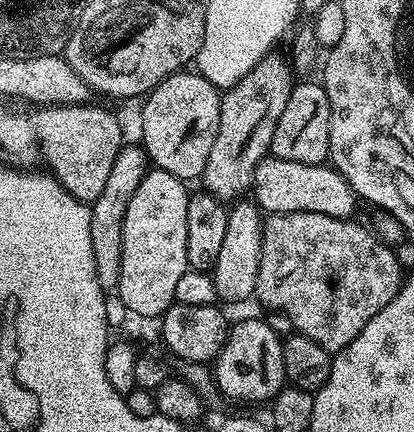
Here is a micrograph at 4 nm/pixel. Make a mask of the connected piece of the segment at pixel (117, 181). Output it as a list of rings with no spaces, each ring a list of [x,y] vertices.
[[[122,146],[119,157],[115,157],[115,165],[111,165],[111,173],[103,184],[103,193],[93,199],[89,208],[91,253],[95,253],[95,273],[99,277],[99,285],[107,293],[116,292],[119,285],[123,269],[123,217],[127,217],[127,205],[131,205],[131,197],[135,197],[135,189],[139,189],[146,170],[147,156],[144,147]]]

